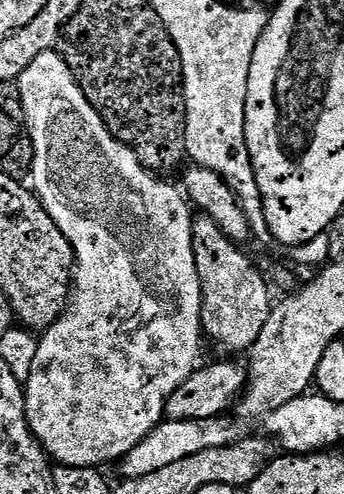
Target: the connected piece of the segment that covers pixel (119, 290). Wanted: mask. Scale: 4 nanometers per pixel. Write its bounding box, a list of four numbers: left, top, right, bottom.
[18,50,202,469]

